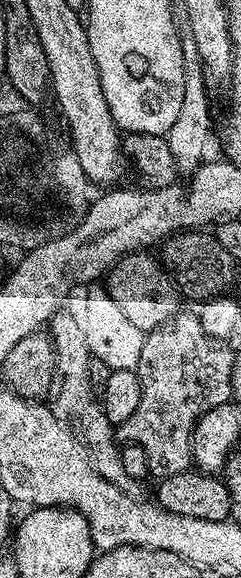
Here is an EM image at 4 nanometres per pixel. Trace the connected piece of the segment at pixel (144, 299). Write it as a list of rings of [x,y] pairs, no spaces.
[[[136,252],[127,255],[126,258],[120,258],[105,278],[105,290],[112,300],[125,314],[126,319],[144,332],[158,330],[181,310],[181,305],[179,305],[181,294],[172,275],[147,254],[150,253]]]

